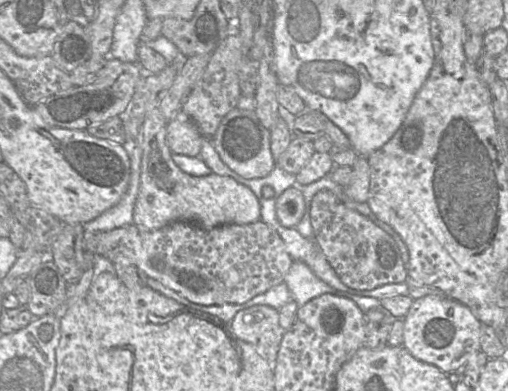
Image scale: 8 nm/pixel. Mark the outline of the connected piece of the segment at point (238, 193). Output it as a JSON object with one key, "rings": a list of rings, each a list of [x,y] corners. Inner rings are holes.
{"rings":[[[155,107],[147,113],[137,136],[137,144],[143,154],[139,192],[133,212],[134,224],[156,230],[176,221],[188,221],[204,228],[260,221],[260,202],[250,188],[231,177],[212,172],[206,176],[191,176],[175,164],[166,141],[167,123],[159,107]]]}

